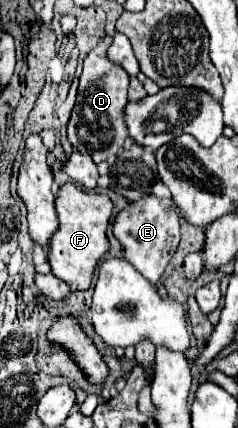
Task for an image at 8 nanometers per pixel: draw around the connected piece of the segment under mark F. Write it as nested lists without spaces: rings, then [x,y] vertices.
[[[65,183],[57,193],[55,209],[59,217],[59,229],[53,235],[51,249],[47,253],[51,273],[63,279],[71,289],[85,291],[91,287],[97,265],[109,253],[107,227],[109,227],[109,217],[113,215],[113,203],[107,195],[81,189],[75,183]]]

